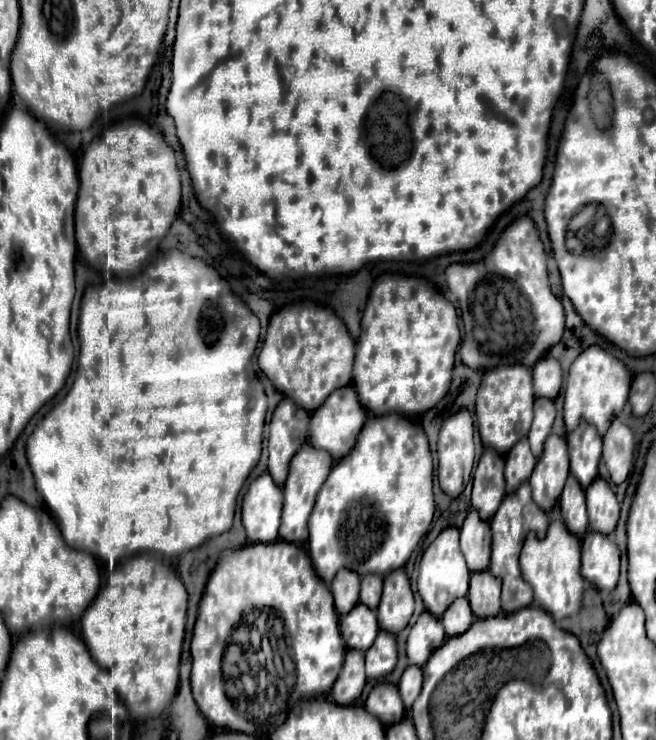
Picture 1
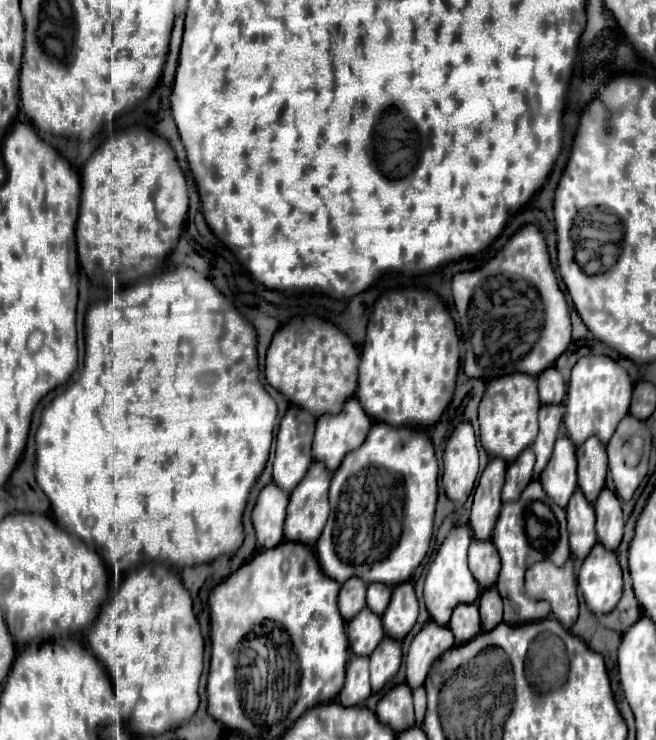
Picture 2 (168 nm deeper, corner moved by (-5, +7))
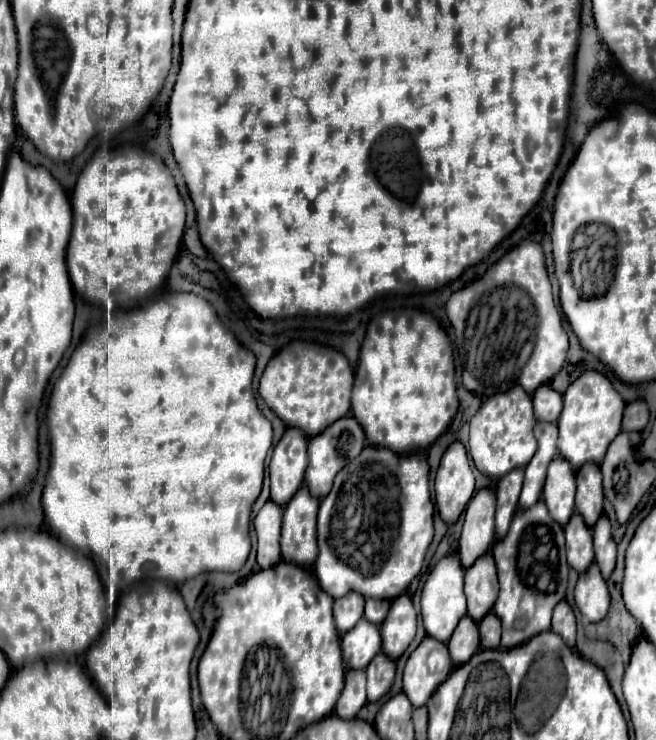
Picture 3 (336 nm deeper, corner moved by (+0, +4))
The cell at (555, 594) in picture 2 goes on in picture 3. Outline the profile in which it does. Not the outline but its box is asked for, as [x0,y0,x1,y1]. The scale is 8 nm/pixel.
[552,601,576,647]

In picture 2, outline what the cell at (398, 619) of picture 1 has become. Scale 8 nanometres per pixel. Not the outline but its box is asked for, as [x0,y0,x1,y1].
[383,580,419,640]

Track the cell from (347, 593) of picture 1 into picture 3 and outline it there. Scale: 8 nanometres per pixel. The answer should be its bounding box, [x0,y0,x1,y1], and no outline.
[334,591,366,635]

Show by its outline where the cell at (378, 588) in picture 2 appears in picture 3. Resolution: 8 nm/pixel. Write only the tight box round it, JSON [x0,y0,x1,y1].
[364,599,390,625]

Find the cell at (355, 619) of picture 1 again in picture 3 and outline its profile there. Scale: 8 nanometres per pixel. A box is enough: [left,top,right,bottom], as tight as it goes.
[342,619,380,669]

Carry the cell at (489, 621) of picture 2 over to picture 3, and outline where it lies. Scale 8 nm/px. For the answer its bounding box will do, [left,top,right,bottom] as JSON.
[480,613,500,649]

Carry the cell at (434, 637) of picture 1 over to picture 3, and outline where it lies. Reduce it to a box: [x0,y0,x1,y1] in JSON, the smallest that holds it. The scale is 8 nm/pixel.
[404,637,452,707]

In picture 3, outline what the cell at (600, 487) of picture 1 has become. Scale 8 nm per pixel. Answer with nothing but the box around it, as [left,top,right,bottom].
[592,515,616,579]

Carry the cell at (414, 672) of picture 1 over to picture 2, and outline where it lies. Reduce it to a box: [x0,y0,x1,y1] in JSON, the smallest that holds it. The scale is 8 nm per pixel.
[413,686,427,724]

